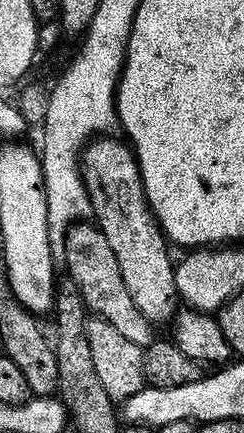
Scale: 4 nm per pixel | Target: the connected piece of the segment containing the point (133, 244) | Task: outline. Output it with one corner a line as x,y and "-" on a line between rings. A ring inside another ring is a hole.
95,137
84,146
79,160
79,171
91,202
94,222
105,233
105,241
117,256
121,281
133,297
133,305
152,325
170,324
176,314
175,263
167,252
168,240
159,229
156,217
143,192
143,182
135,152
122,138

